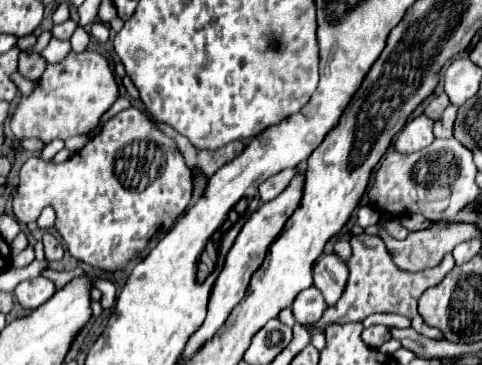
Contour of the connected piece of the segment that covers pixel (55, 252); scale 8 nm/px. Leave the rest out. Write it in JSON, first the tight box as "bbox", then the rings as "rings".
{"bbox":[42,231,64,261],"rings":[[[46,231],[42,243],[44,243],[44,257],[46,257],[46,261],[60,261],[62,259],[64,247],[62,247],[60,239],[56,239],[52,233]]]}

